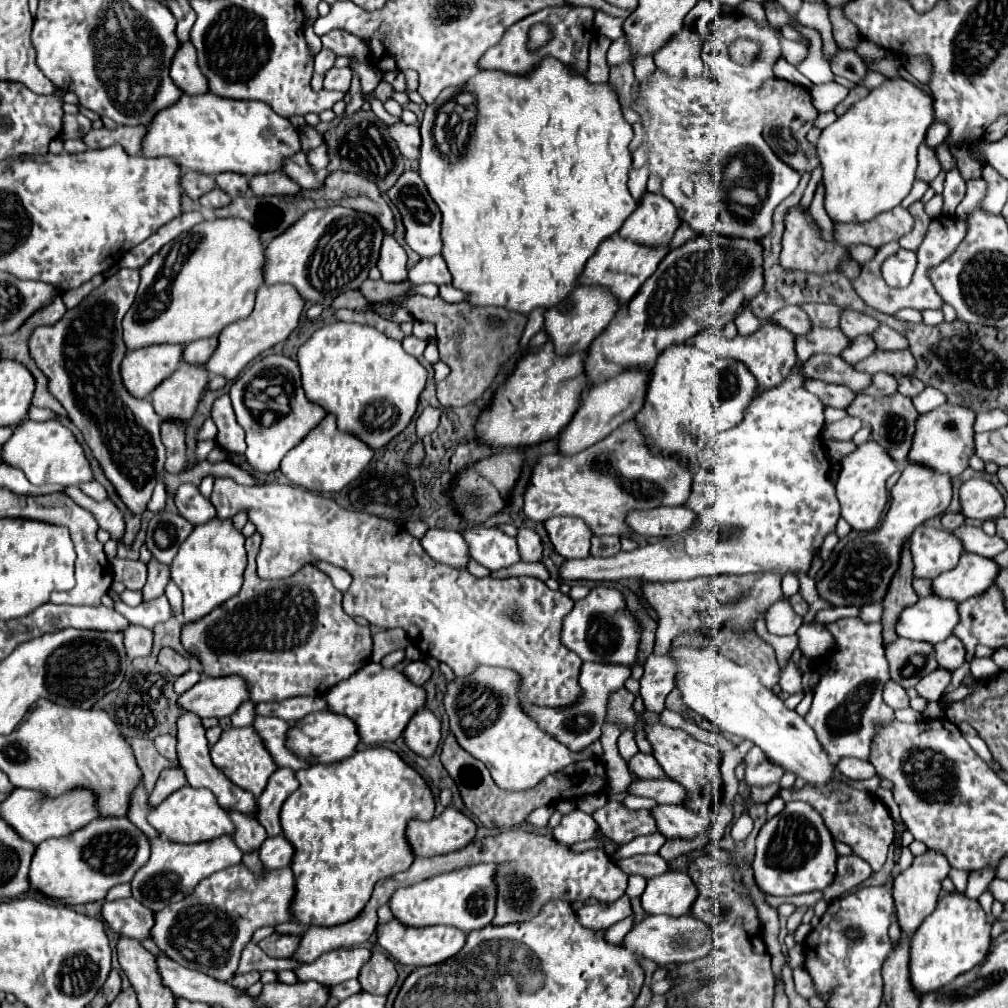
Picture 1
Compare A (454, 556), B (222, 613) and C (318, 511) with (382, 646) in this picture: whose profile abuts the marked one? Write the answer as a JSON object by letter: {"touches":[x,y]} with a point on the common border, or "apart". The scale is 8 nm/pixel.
{"A":"apart","B":{"touches":[372,648]},"C":{"touches":[401,629]}}

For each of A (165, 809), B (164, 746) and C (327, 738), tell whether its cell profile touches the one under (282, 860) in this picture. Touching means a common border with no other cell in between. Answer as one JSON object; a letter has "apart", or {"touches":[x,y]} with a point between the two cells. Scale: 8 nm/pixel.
{"A":"apart","B":"apart","C":"apart"}

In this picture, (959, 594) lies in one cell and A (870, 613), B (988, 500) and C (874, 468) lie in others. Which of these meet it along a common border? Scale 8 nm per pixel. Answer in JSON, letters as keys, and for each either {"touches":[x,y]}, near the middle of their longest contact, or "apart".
{"A":"apart","B":"apart","C":"apart"}

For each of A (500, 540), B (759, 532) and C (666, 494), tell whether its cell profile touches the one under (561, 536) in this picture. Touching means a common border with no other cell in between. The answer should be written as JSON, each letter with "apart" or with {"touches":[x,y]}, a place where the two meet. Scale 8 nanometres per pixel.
{"A":"apart","B":{"touches":[578,558]},"C":{"touches":[575,517]}}

